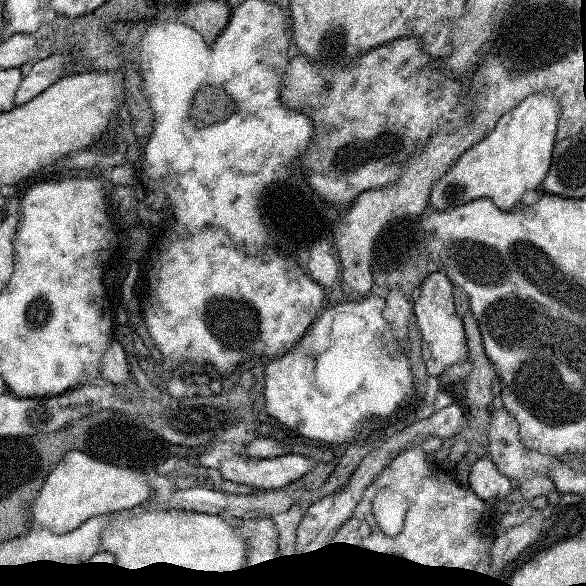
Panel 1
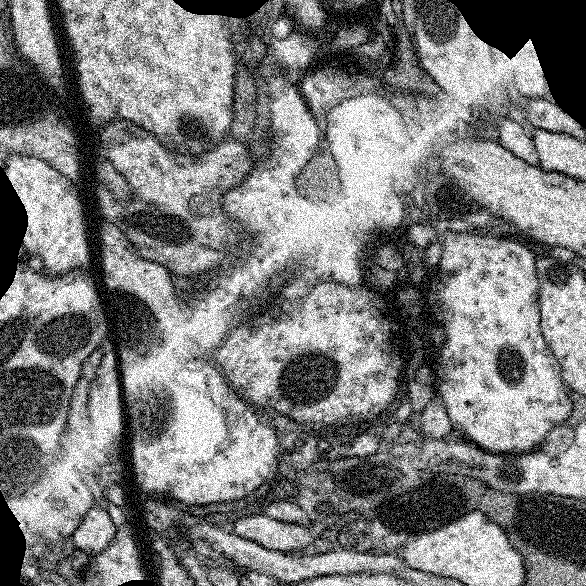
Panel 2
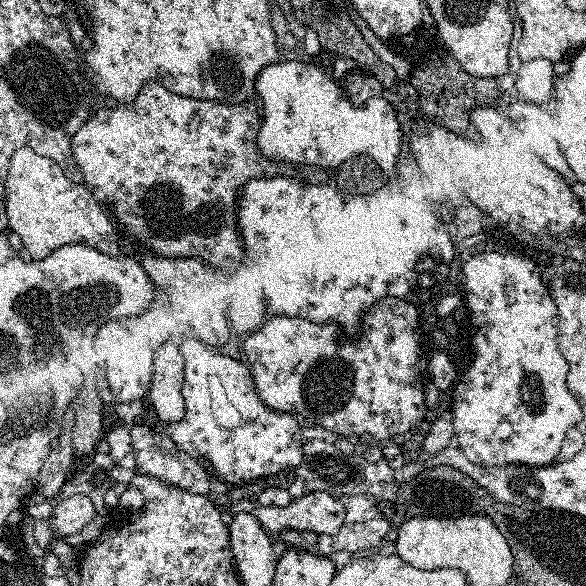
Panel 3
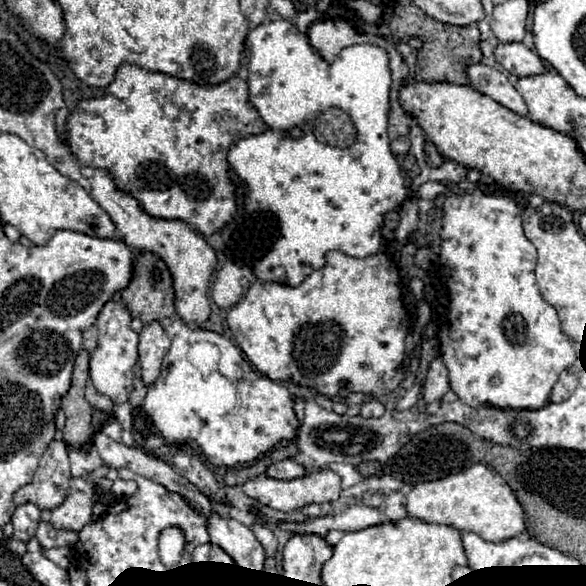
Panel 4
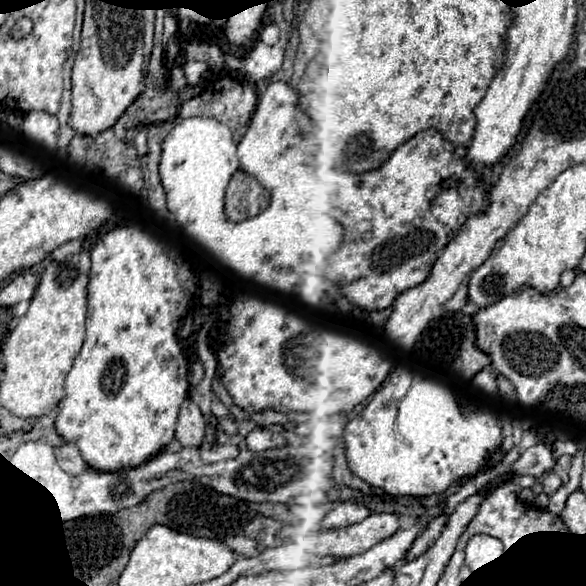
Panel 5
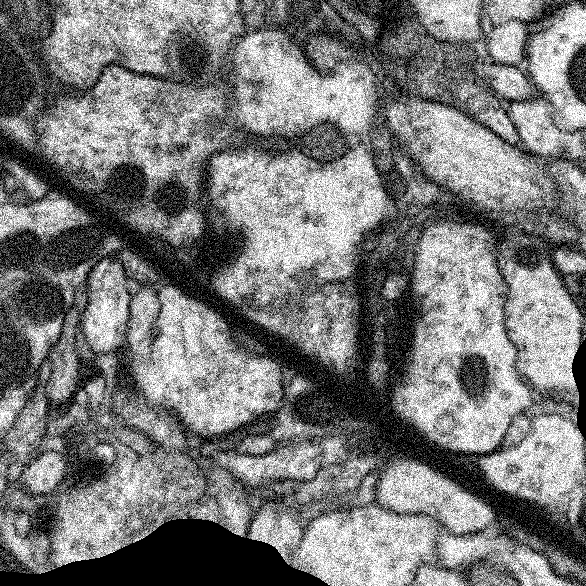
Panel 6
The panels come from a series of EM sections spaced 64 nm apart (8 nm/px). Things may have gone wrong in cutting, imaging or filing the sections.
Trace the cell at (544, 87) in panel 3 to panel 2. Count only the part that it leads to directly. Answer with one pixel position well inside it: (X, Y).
(530, 71)

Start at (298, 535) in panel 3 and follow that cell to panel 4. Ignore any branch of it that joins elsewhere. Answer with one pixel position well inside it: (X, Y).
(314, 510)

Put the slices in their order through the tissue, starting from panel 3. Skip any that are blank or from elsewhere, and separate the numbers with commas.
3, 6, 4, 1, 5, 2

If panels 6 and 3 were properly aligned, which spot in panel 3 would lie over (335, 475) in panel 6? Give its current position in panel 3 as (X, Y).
(357, 530)

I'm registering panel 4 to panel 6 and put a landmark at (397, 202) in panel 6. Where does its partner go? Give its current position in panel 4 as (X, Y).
(415, 184)

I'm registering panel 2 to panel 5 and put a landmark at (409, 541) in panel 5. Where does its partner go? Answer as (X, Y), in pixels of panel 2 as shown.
(224, 546)

